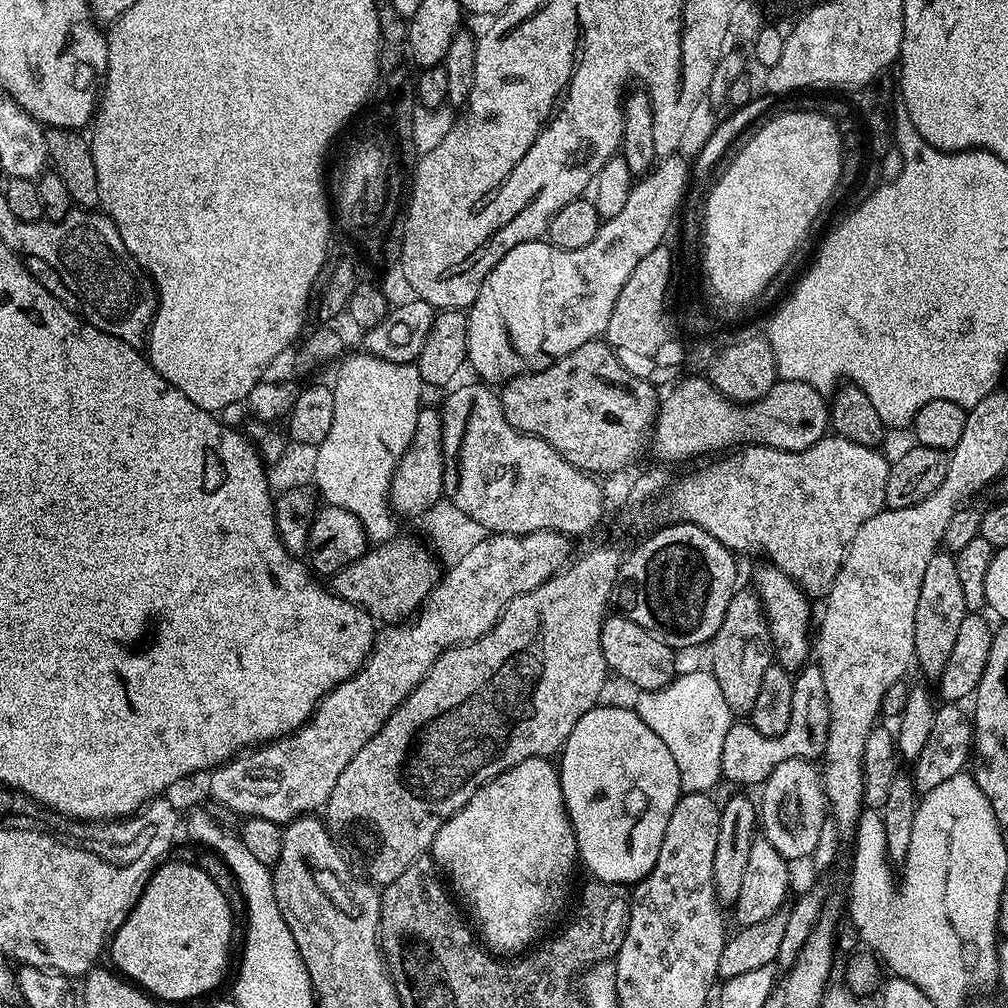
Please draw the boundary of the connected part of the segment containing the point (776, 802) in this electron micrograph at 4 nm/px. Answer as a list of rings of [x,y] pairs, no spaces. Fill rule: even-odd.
[[[790,758],[779,763],[762,785],[764,793],[758,796],[758,820],[763,835],[782,854],[782,858],[795,862],[811,857],[814,846],[818,846],[818,834],[826,819],[826,801],[821,773],[812,760]]]

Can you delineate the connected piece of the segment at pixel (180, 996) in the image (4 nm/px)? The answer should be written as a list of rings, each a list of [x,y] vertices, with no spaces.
[[[161,863],[152,873],[152,876],[148,879],[148,885],[144,888],[144,893],[138,898],[138,902],[132,905],[128,915],[120,923],[120,927],[110,937],[110,952],[112,948],[112,960],[116,963],[114,965],[115,971],[160,1002],[163,1002],[163,1000],[192,1000],[195,996],[204,996],[207,992],[214,991],[223,982],[224,971],[228,968],[228,947],[232,944],[232,919],[234,919],[232,907],[229,906],[227,898],[222,894],[222,890],[216,884],[216,881],[210,878],[210,874],[203,872],[197,864],[168,863]]]

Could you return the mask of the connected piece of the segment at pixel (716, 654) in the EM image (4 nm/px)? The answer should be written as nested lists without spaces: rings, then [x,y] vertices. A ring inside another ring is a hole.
[[[755,591],[733,592],[730,606],[726,606],[726,618],[722,618],[722,626],[718,626],[710,641],[711,648],[710,670],[714,678],[718,678],[718,686],[722,690],[722,698],[726,698],[726,706],[730,706],[733,714],[751,713],[754,702],[758,699],[758,690],[762,687],[762,674],[766,674],[766,670],[774,662],[768,619],[764,616],[764,607]]]

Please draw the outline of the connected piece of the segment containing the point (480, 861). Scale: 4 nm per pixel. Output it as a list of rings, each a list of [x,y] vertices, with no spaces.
[[[542,756],[526,758],[526,762],[518,762],[518,766],[483,784],[474,798],[438,830],[430,855],[446,877],[451,891],[468,903],[467,911],[470,916],[472,911],[471,919],[474,924],[476,919],[475,927],[478,932],[480,927],[479,935],[493,953],[520,954],[531,949],[559,918],[572,888],[572,875],[578,869],[576,839],[562,798],[557,765]]]

